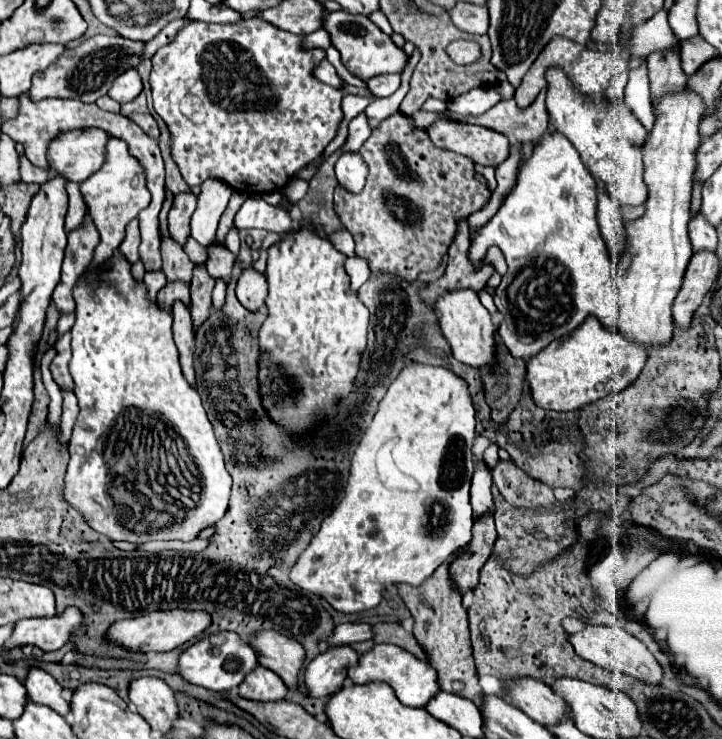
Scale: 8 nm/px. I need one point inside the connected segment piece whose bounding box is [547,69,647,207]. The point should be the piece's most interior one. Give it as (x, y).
(609, 144)

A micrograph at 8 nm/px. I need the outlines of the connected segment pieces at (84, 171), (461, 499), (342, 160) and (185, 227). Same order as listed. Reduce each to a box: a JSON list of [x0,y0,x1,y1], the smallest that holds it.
[[49,129,109,183],[289,363,475,615],[335,153,367,193],[169,193,195,245]]

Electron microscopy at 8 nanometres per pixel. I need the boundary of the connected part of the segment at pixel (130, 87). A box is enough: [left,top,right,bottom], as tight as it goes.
[109,69,143,103]

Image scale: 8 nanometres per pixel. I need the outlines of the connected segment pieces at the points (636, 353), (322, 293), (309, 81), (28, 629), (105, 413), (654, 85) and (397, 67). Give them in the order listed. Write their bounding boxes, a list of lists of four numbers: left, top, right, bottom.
[[525,317,647,411],[257,229,369,433],[151,17,343,195],[3,609,81,651],[63,251,231,545],[647,51,687,105],[323,11,407,79]]

